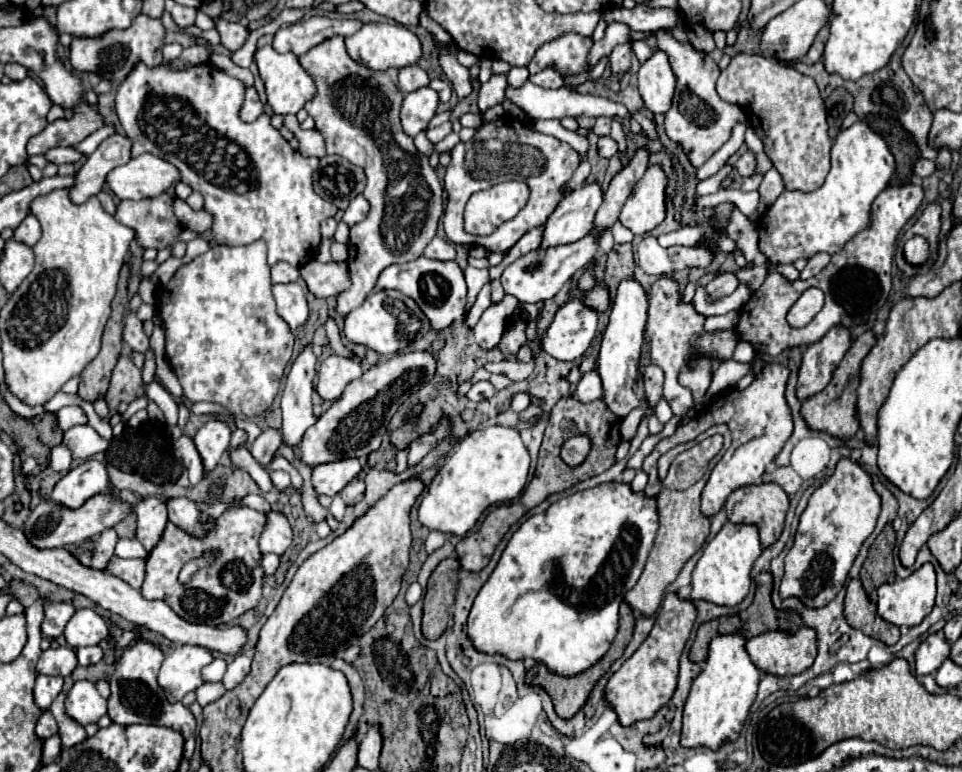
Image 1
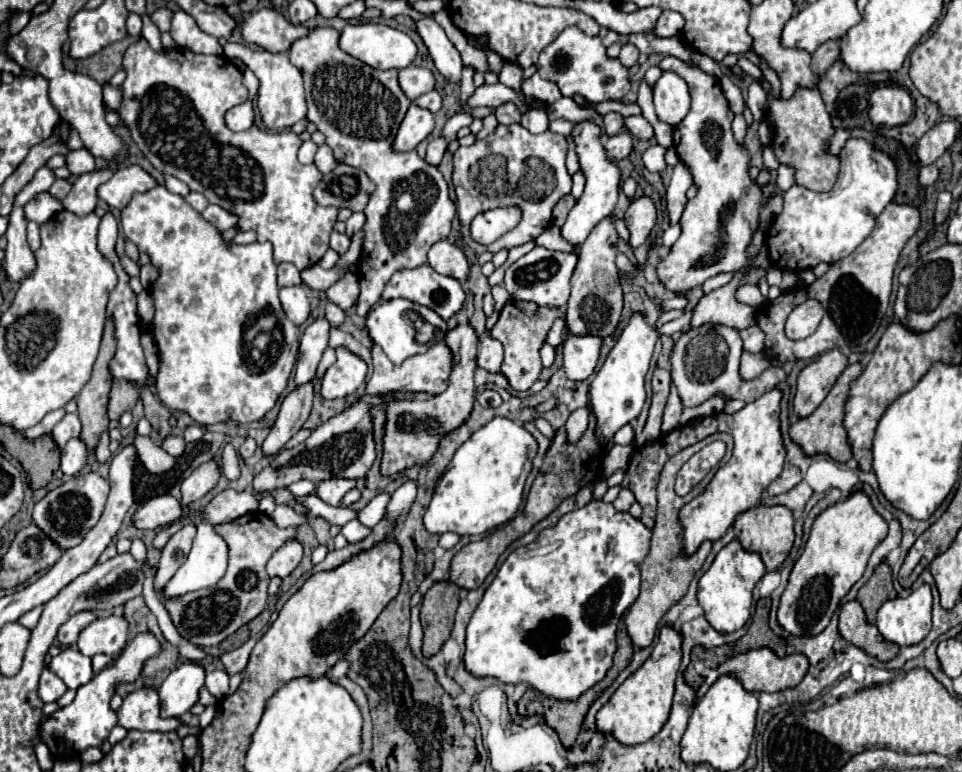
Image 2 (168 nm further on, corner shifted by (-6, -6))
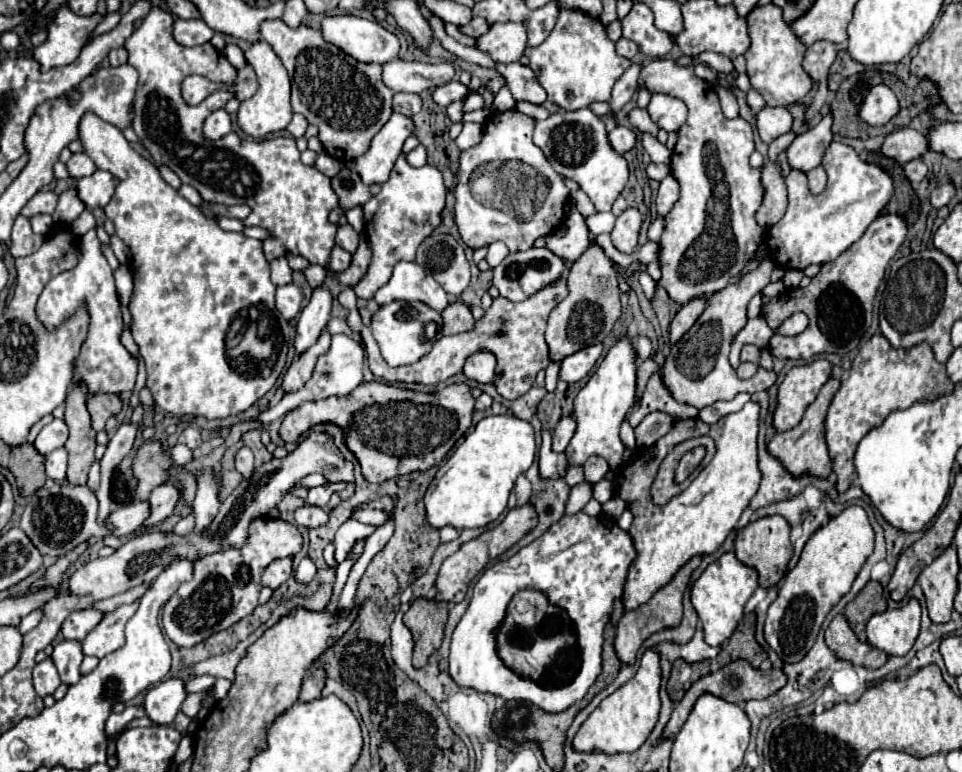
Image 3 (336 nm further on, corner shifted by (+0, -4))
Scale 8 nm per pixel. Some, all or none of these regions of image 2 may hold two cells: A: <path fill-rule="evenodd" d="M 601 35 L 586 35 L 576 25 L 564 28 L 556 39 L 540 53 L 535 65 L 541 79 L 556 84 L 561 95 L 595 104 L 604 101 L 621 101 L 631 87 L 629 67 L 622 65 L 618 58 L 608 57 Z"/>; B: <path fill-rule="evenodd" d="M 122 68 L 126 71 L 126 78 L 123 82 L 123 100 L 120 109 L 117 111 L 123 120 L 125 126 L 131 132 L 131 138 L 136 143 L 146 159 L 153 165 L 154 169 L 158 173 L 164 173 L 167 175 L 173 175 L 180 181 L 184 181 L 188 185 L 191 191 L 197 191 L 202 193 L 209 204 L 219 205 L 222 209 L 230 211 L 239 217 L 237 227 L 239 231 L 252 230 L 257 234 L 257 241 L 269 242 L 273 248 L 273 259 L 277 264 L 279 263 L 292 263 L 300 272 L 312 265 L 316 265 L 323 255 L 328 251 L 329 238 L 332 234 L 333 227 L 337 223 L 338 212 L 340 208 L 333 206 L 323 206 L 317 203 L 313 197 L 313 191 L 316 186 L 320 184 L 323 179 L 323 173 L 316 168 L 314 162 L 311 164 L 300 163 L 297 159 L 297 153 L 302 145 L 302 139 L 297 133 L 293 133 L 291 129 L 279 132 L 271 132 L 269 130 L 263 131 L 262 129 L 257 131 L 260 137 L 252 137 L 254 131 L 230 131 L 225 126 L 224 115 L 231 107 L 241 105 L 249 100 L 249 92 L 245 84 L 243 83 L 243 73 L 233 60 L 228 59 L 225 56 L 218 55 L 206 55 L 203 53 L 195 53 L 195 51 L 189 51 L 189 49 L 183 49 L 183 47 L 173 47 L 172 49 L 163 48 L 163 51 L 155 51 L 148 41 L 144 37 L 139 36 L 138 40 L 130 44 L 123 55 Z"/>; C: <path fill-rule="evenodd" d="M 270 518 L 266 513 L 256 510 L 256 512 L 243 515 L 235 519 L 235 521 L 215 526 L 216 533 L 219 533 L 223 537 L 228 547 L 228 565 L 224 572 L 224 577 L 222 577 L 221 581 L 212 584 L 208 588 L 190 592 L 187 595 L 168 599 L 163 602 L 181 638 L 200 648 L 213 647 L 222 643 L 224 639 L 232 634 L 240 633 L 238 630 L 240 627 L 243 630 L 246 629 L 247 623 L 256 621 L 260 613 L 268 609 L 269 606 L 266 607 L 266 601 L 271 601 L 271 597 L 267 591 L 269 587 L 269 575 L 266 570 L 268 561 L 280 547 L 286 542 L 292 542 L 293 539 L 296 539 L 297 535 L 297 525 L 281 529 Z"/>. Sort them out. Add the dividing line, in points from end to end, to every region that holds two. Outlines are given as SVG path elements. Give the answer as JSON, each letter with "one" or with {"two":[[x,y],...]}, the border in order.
{"A":"one","B":"one","C":"one"}

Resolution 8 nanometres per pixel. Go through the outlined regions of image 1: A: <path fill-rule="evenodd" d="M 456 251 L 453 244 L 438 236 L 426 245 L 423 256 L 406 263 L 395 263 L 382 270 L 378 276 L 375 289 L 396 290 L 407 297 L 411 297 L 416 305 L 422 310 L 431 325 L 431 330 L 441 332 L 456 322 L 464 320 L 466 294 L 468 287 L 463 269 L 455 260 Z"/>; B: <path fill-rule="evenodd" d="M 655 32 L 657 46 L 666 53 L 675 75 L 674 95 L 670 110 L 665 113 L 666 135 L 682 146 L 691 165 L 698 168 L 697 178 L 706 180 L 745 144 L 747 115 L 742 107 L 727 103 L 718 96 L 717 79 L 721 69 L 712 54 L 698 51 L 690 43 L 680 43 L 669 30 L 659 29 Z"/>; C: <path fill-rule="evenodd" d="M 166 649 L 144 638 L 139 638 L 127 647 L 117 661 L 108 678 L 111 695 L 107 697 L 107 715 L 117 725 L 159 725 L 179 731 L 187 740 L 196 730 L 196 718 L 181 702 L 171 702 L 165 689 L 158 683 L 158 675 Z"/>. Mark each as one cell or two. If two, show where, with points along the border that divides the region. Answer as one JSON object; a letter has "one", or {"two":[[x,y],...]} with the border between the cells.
{"A":{"two":[[423,256],[441,260],[454,260]]},"B":{"two":[[744,124],[739,123],[732,130],[729,137],[699,168]]},"C":"one"}

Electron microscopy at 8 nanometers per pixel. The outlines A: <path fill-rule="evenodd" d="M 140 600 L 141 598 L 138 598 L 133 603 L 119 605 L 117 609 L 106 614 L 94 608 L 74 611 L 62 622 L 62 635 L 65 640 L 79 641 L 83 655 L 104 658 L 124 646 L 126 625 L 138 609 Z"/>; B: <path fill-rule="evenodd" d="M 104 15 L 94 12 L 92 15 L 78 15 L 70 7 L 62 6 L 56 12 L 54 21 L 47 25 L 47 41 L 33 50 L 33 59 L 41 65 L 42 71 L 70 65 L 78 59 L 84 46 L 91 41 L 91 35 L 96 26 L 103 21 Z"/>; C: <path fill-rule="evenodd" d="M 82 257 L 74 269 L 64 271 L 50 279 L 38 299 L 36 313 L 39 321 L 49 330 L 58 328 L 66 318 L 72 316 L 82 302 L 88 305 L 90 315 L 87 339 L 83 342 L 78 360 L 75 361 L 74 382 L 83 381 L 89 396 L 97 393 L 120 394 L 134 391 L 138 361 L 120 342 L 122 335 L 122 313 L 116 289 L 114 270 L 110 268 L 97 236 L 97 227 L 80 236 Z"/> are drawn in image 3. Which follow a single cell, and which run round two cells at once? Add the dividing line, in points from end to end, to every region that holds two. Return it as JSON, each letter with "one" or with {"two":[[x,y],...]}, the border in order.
{"A":{"two":[[103,614],[92,628],[81,641]]},"B":"one","C":"one"}

